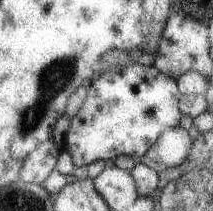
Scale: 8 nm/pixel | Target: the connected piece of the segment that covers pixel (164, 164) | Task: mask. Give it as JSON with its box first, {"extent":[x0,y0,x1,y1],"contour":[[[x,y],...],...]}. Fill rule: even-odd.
{"extent":[139,125,195,173],"contour":[[[181,125],[173,127],[171,130],[164,130],[159,141],[139,161],[160,173],[184,163],[195,144],[187,129]]]}

